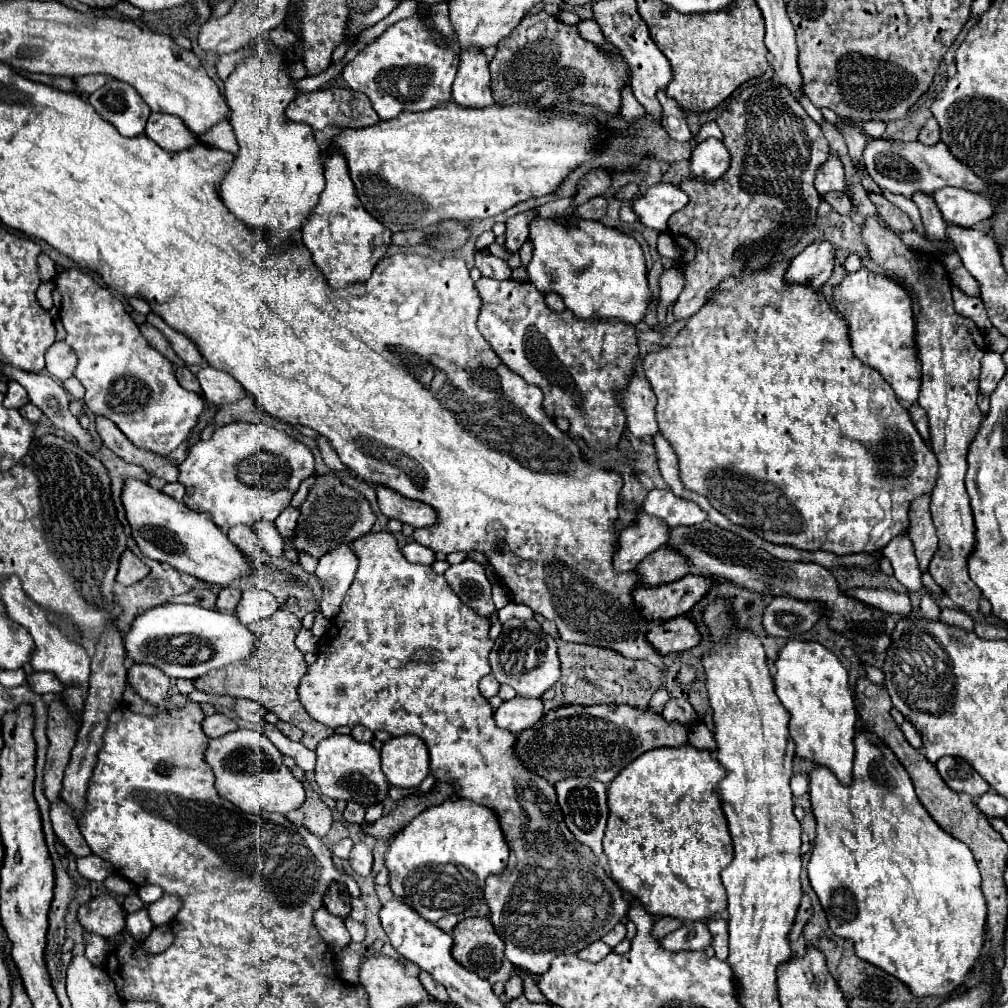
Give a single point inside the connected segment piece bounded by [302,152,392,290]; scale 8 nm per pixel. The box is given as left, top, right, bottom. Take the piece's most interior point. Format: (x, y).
(346, 242)

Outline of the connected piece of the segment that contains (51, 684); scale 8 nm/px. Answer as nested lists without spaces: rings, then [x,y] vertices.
[[[34,672],[26,678],[26,684],[36,694],[60,694],[64,690],[60,680],[52,672]]]

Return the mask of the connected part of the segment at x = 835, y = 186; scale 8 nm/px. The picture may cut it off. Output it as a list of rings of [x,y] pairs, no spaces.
[[[830,156],[816,176],[816,190],[820,196],[824,196],[826,192],[832,192],[832,190],[844,192],[844,184],[846,184],[844,166],[838,158]]]

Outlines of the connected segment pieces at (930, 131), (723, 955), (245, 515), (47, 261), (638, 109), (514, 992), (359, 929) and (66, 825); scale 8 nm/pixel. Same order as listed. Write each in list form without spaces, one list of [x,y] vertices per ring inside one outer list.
[[[930,118],[930,120],[924,124],[924,128],[920,130],[918,140],[924,142],[924,144],[936,144],[936,142],[940,142],[940,126],[936,124],[934,118]]]
[[[724,918],[710,920],[708,922],[708,928],[710,928],[712,936],[714,936],[712,948],[716,950],[716,956],[720,960],[726,960],[728,958],[728,922]]]
[[[230,422],[218,428],[210,440],[198,440],[190,448],[186,460],[180,464],[178,470],[180,470],[178,482],[186,486],[184,504],[194,512],[210,514],[218,528],[228,530],[234,524],[254,526],[260,520],[274,522],[276,516],[290,504],[300,482],[314,474],[314,456],[302,442],[266,424]]]
[[[40,254],[40,258],[38,258],[38,270],[40,270],[40,278],[42,278],[42,282],[50,282],[50,280],[54,280],[54,276],[56,276],[56,264],[54,264],[54,260],[48,256],[48,254]]]
[[[630,88],[628,90],[624,90],[624,94],[622,94],[622,118],[626,120],[626,122],[630,122],[630,120],[640,120],[640,118],[644,118],[644,108],[638,104],[638,100],[634,98],[634,94],[630,92]]]
[[[512,976],[512,978],[506,982],[506,994],[504,994],[504,998],[506,998],[506,1000],[514,1000],[514,998],[518,998],[520,994],[524,994],[524,982],[522,982],[520,976]]]
[[[346,918],[344,922],[346,922],[346,928],[348,928],[350,936],[352,936],[352,942],[354,942],[354,944],[356,944],[356,942],[362,942],[362,940],[364,940],[364,924],[360,924],[360,922],[352,920],[352,918]]]
[[[58,802],[52,810],[50,810],[50,818],[52,818],[52,826],[56,836],[68,846],[68,850],[74,856],[88,856],[90,848],[84,842],[84,838],[80,836],[80,830],[76,826],[76,820],[72,818],[68,806],[64,802]]]

